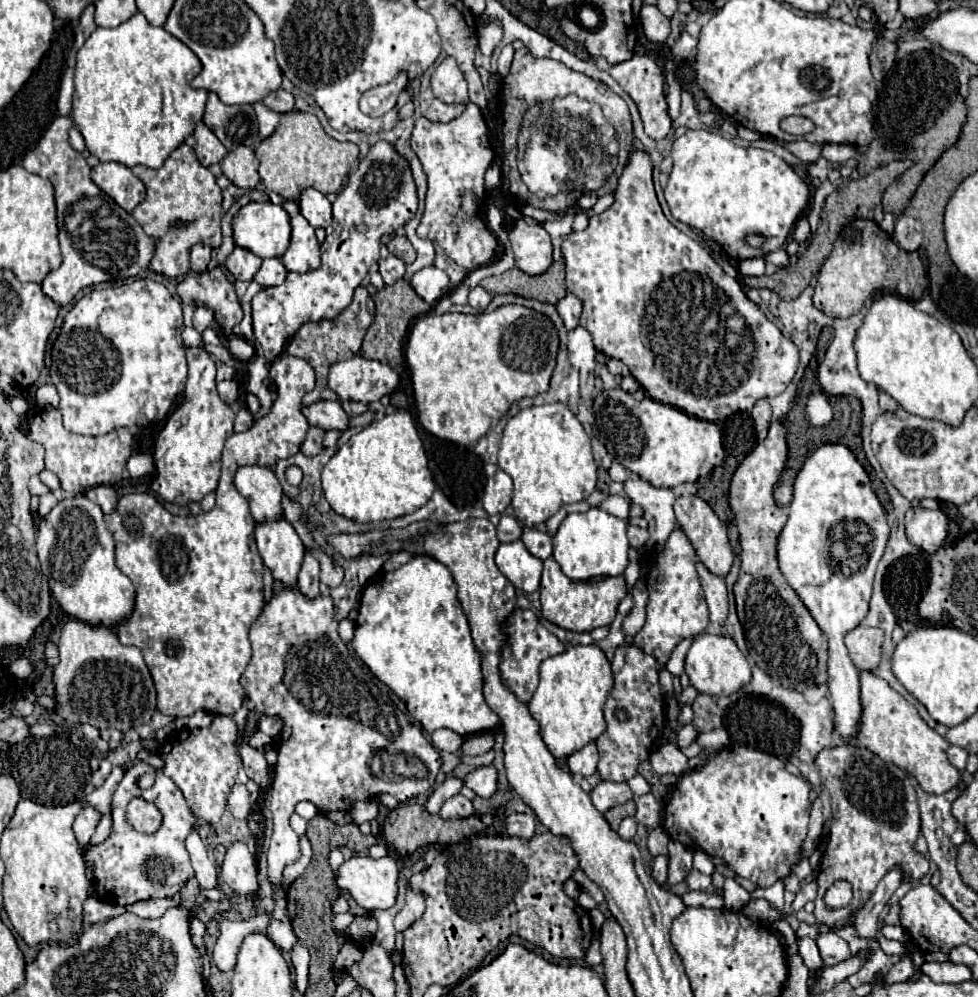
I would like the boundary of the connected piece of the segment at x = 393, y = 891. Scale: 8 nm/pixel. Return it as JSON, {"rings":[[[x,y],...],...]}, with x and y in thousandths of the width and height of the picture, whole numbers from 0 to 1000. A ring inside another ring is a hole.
{"rings":[[[362,857],[344,873],[344,889],[364,903],[366,909],[374,913],[393,913],[399,911],[407,897],[407,867],[403,861],[380,861],[376,857]]]}

